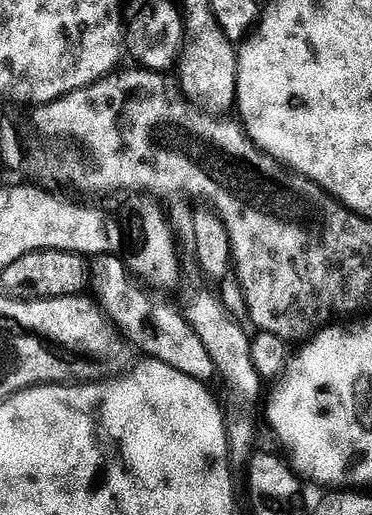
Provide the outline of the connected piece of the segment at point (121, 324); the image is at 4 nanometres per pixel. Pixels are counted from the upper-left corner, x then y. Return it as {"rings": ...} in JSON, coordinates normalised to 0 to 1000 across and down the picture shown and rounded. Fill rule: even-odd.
{"rings":[[[306,495],[261,499],[239,515],[237,551],[245,561],[253,557],[255,577],[250,575],[250,581],[317,650],[352,678],[374,676],[384,693],[441,703],[462,711],[462,718],[484,718],[546,742],[575,738],[581,720],[570,695],[562,693],[548,664],[530,652],[527,641],[519,639],[497,612],[487,604],[465,606],[457,598],[422,606],[411,586],[368,559],[374,553],[355,542],[352,522],[341,511],[336,507],[331,511],[323,499]]]}

